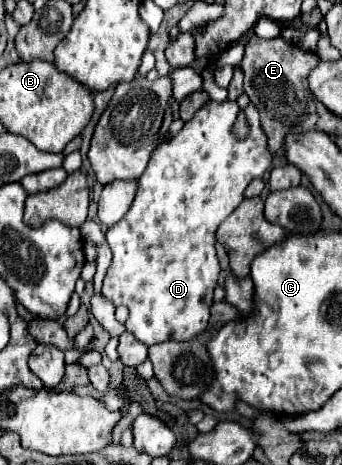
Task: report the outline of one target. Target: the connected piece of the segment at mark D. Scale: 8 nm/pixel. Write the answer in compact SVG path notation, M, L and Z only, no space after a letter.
M228 99L222 103L208 101L202 109L198 109L198 113L184 123L180 133L168 137L152 153L128 213L106 231L106 239L112 249L112 263L106 271L102 293L114 305L126 305L130 309L126 331L136 335L136 339L148 347L170 339L188 341L206 329L210 319L212 291L220 273L220 263L214 249L216 229L244 201L246 185L272 169L272 155L260 129L258 109L252 103L244 109L248 123L248 135L244 139L238 139L232 133L238 113L240 109L236 101Z

